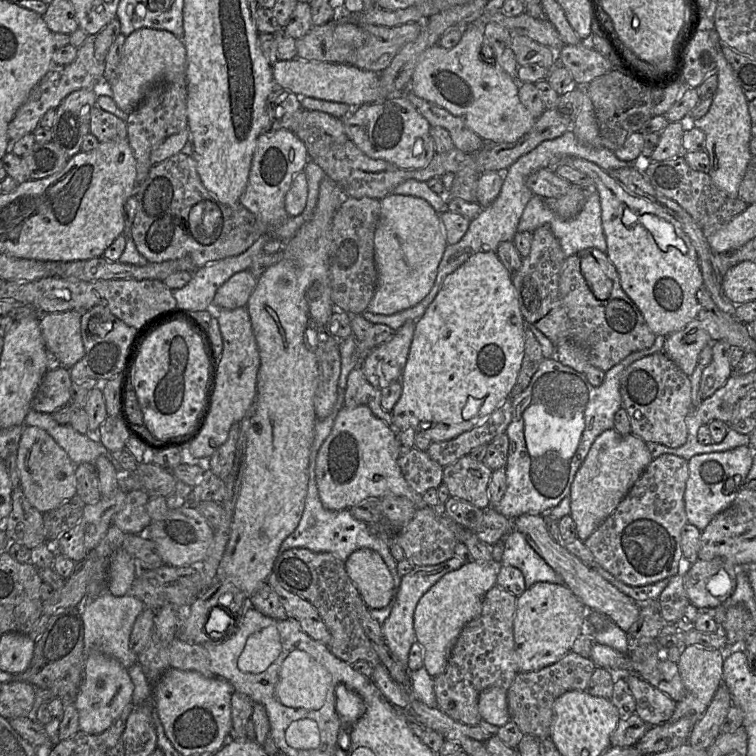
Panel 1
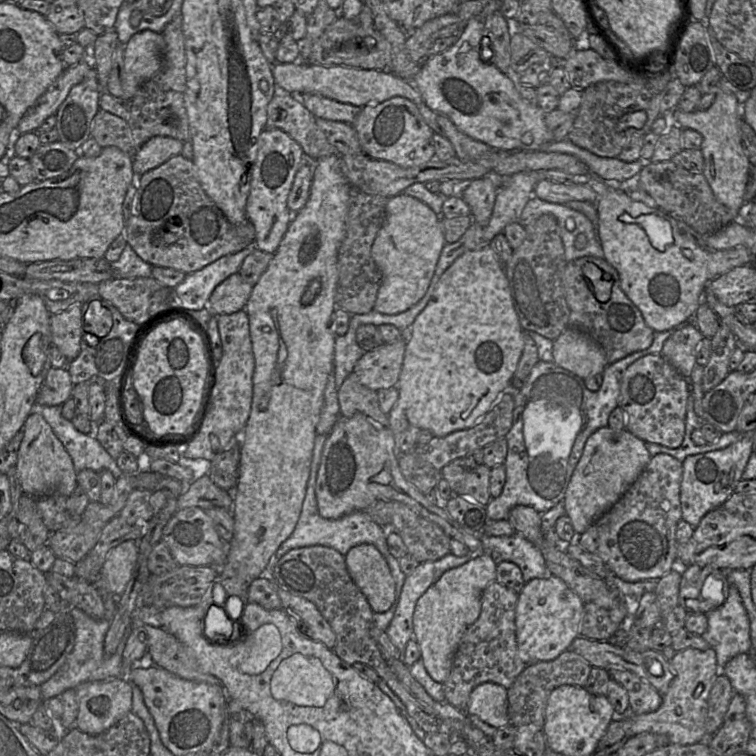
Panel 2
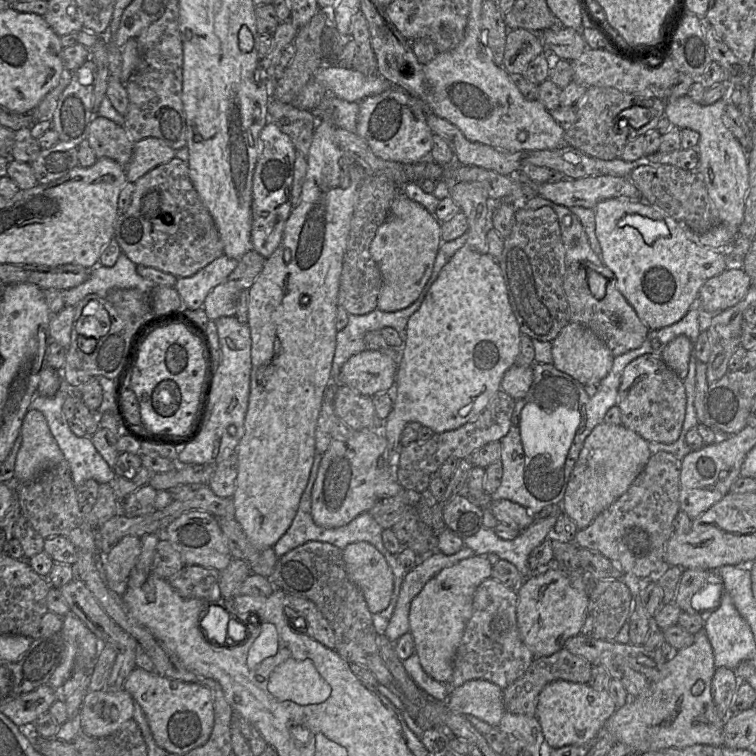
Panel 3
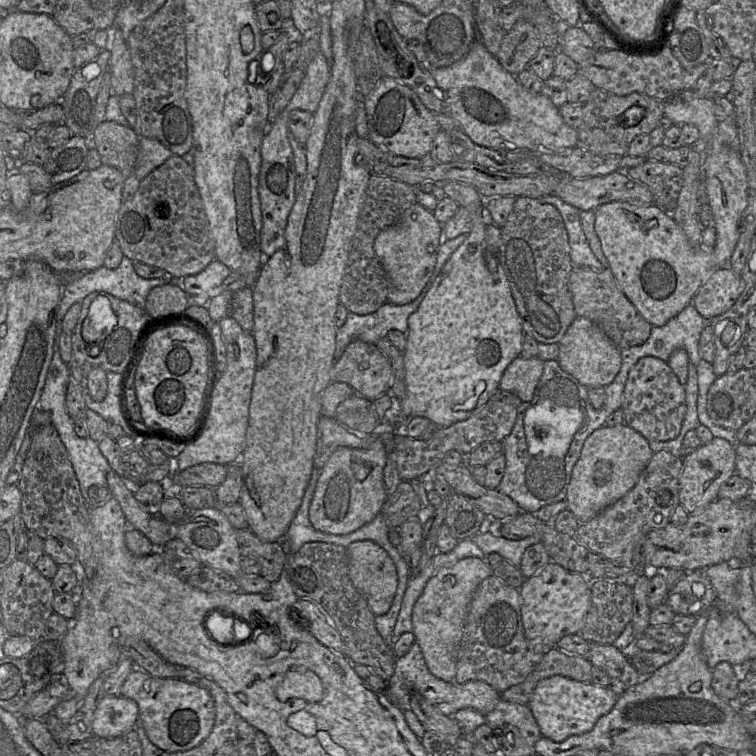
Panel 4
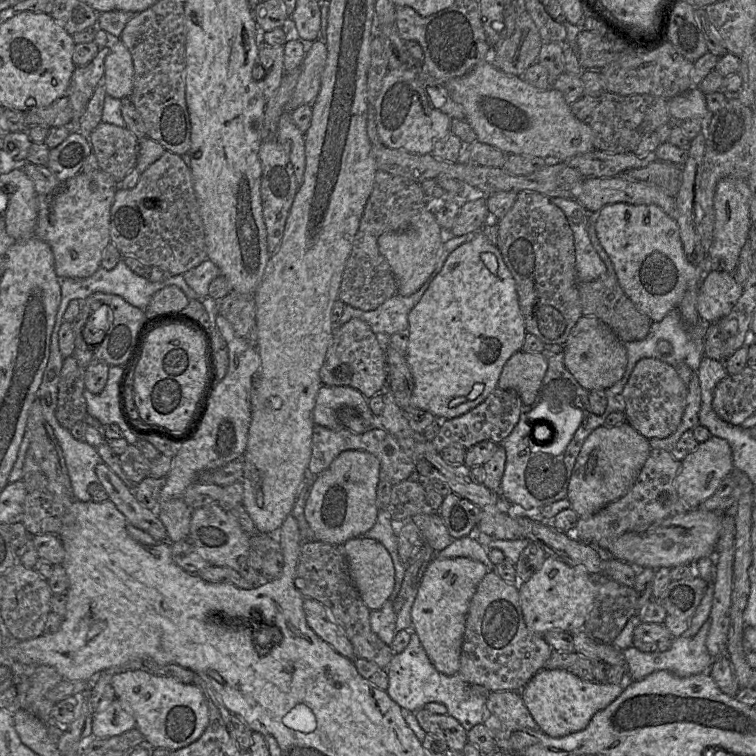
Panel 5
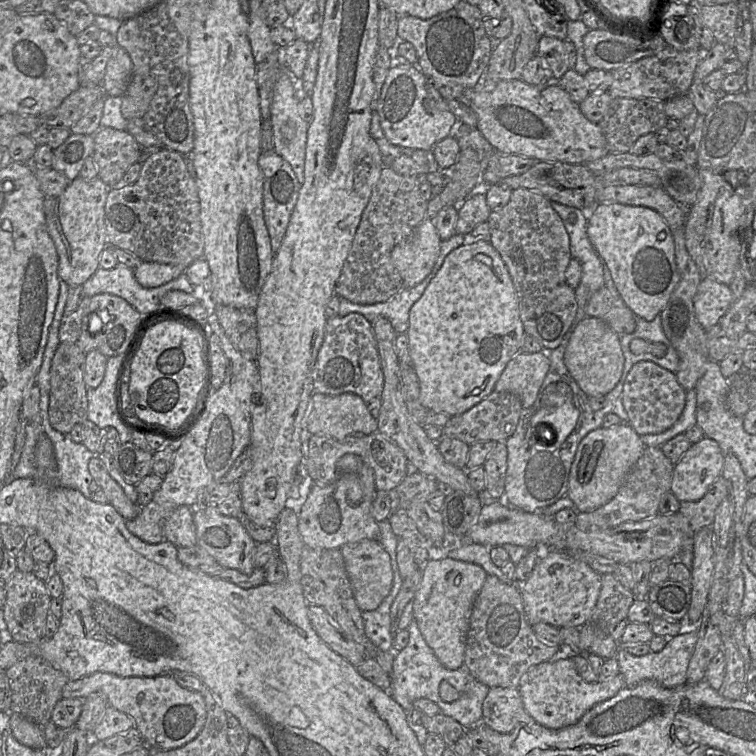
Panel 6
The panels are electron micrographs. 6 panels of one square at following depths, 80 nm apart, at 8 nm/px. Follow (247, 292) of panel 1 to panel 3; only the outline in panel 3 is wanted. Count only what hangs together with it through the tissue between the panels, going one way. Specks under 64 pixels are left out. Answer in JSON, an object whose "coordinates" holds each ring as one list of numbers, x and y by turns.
{"coordinates":[[227,280,213,288,203,304,208,319,215,321,222,316,235,316,240,292,240,289]]}

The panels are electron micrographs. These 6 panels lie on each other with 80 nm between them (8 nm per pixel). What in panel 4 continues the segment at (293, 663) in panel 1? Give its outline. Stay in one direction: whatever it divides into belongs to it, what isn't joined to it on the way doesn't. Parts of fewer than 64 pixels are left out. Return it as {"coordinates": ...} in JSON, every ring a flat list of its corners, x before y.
{"coordinates":[[289,670,278,684,275,694,278,700,291,698,307,702,318,702,323,697,323,685,320,678,311,670]]}

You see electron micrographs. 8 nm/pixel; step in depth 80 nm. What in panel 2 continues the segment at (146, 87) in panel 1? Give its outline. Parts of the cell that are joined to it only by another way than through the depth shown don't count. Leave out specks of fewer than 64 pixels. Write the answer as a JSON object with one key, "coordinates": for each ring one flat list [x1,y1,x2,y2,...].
{"coordinates":[[143,30,124,45,122,99,128,103,138,88,161,68,163,37,161,33]]}

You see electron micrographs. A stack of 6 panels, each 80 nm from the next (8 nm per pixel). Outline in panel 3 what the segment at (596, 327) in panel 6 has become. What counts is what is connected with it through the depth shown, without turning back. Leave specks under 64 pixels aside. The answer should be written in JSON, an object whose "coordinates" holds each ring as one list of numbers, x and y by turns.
{"coordinates":[[569,322,552,341,552,356,554,366,582,385,601,382,610,372,614,356,607,345,588,327]]}

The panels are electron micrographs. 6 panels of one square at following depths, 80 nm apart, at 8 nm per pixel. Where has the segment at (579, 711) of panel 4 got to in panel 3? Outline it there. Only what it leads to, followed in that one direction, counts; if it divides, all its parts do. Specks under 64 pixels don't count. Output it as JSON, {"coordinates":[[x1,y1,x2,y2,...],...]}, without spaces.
{"coordinates":[[557,680,547,684,538,699,536,718,548,749,567,745,587,746,601,731,617,707,608,691,594,690,588,683]]}

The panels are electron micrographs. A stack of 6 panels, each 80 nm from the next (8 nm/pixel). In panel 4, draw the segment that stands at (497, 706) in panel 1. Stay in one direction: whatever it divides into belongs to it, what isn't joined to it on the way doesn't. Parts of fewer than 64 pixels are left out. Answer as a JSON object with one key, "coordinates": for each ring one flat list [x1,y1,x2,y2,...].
{"coordinates":[[472,680,465,684,456,684,456,691,450,702,436,705,446,716,453,716,458,710,472,708,487,715,495,709,501,700,499,693,484,681]]}

